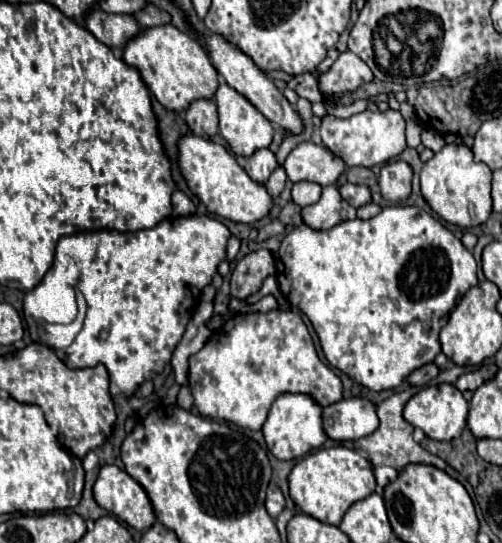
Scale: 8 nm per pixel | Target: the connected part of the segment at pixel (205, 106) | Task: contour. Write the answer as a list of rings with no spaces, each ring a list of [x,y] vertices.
[[[195,100],[187,108],[187,124],[197,136],[215,136],[217,134],[217,106],[213,100]]]

